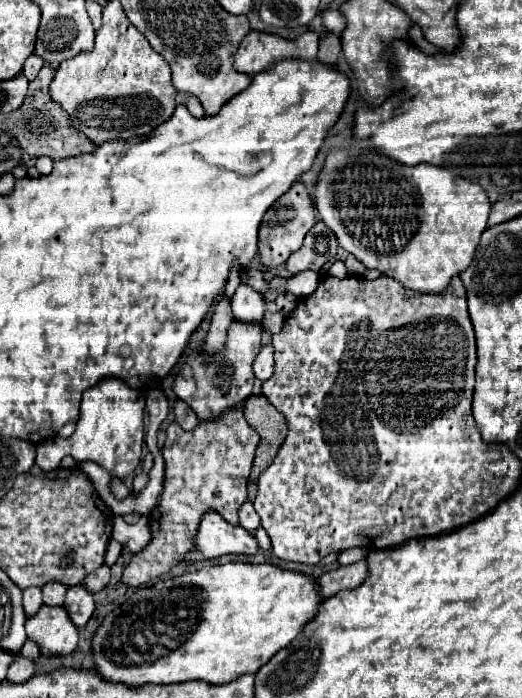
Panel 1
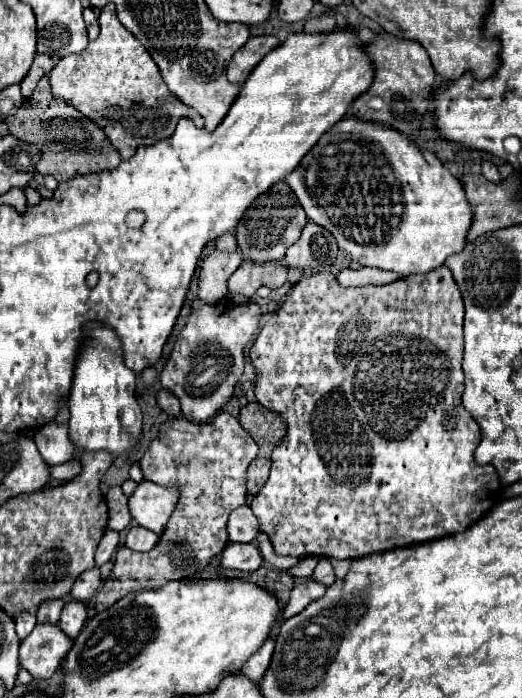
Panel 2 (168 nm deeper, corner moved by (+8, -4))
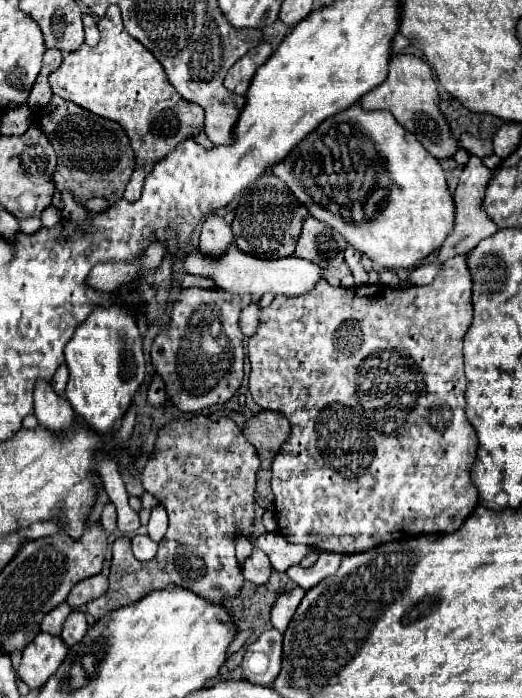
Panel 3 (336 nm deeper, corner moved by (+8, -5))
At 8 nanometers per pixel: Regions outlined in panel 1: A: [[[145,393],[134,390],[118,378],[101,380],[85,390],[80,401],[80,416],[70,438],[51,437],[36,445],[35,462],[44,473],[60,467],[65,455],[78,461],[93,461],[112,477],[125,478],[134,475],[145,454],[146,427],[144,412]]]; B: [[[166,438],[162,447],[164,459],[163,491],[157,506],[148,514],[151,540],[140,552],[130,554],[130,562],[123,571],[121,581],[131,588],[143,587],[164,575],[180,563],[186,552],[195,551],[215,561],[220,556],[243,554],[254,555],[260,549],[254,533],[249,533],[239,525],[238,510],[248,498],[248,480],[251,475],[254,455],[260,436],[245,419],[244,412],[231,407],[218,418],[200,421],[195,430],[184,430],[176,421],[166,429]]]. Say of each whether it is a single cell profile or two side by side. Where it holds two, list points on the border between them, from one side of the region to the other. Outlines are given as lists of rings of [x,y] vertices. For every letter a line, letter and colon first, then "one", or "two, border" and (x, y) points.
A: one
B: two, border (238, 523), (231, 523), (214, 509), (206, 510), (196, 523), (192, 542), (194, 549)

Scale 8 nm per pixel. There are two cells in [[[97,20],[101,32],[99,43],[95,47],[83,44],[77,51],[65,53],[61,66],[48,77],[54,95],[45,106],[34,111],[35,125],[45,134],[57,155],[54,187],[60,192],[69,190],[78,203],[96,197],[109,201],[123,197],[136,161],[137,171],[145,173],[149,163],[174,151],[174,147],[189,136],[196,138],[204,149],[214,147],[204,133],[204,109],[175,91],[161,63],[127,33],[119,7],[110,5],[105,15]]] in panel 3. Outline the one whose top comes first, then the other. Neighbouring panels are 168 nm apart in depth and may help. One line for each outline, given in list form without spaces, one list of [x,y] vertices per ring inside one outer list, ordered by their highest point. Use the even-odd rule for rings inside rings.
[[[110,5],[105,15],[97,20],[101,32],[99,43],[95,47],[83,44],[77,51],[65,53],[61,66],[48,77],[52,93],[87,109],[98,117],[110,119],[121,125],[134,151],[137,171],[145,173],[145,167],[149,167],[149,163],[154,163],[154,160],[162,159],[167,153],[174,151],[174,147],[189,136],[196,138],[204,149],[213,148],[213,142],[204,133],[204,109],[183,99],[175,91],[161,63],[158,63],[155,56],[142,43],[132,39],[127,33],[119,7]]]
[[[53,95],[45,106],[35,109],[34,123],[57,155],[53,172],[56,191],[69,190],[78,203],[89,198],[102,197],[110,201],[124,196],[125,185],[131,179],[136,161],[121,125],[98,117],[58,95]]]

